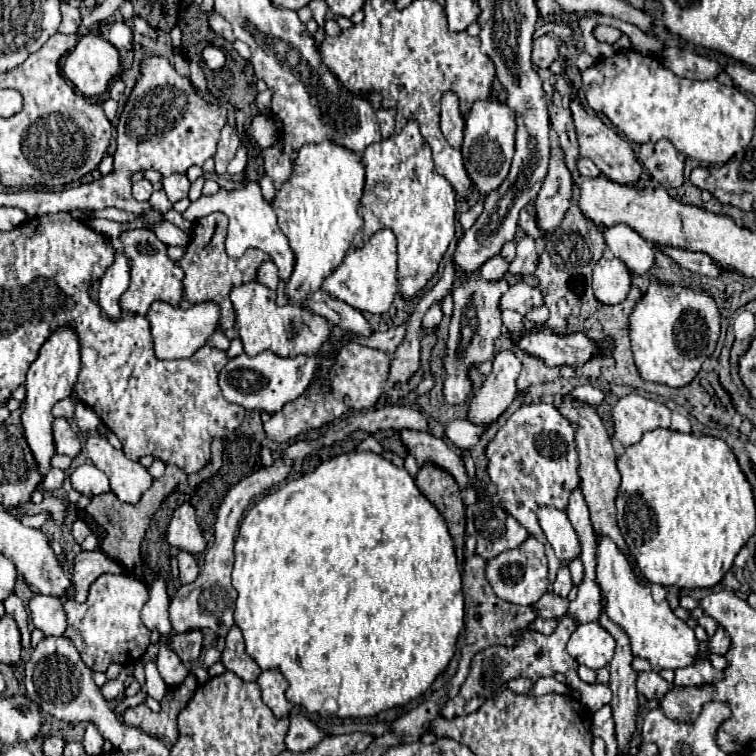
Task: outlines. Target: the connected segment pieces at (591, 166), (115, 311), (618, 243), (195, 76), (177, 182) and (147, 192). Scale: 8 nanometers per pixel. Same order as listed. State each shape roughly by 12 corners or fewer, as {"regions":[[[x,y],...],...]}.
{"regions":[[[577,159],[577,171],[581,175],[597,177],[601,171],[591,159]],[[125,253],[105,271],[99,305],[113,321],[121,317],[119,297],[131,281],[131,261]],[[625,225],[603,231],[607,247],[633,277],[655,267],[649,241]],[[191,63],[189,79],[199,91],[207,91],[199,63]],[[169,175],[163,179],[163,191],[171,203],[187,197],[187,175]],[[147,179],[133,183],[133,197],[149,201],[153,185]]]}

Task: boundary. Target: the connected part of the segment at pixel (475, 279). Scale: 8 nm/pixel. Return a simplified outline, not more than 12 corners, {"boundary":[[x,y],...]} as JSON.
{"boundary":[[469,273],[453,289],[443,397],[463,403],[467,371],[493,357],[509,285]]}

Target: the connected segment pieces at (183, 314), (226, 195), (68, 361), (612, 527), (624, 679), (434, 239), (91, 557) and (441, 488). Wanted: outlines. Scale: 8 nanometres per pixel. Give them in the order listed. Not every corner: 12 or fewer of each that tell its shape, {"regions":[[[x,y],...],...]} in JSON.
{"regions":[[[213,301],[173,307],[153,303],[159,359],[187,359],[219,329]],[[259,181],[201,197],[183,219],[229,217],[229,257],[255,247],[287,281],[295,253]],[[55,331],[27,371],[21,413],[41,477],[55,455],[53,405],[73,393],[79,341]],[[573,397],[557,409],[575,429],[579,477],[597,537],[609,537],[649,585],[615,521],[621,475],[595,407]],[[605,615],[599,617],[615,639],[615,655],[609,663],[613,691],[613,719],[619,751],[635,731],[637,671],[629,637]],[[417,121],[363,153],[363,241],[397,237],[415,297],[455,237],[455,191]],[[101,549],[75,557],[75,601],[85,603],[89,587],[103,573],[123,573]],[[421,467],[417,487],[447,521],[457,557],[465,553],[465,505],[455,479]]]}

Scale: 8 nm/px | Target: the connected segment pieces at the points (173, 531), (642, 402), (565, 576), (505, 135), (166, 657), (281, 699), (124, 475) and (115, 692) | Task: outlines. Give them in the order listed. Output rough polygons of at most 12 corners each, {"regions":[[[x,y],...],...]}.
{"regions":[[[189,503],[173,511],[167,529],[171,547],[203,553],[207,541]],[[625,395],[613,409],[615,437],[627,447],[669,427],[671,411]],[[569,567],[557,571],[553,593],[567,597],[573,589]],[[497,97],[473,103],[461,153],[481,193],[507,177],[515,111]],[[171,635],[161,637],[157,667],[169,687],[189,675],[181,659],[167,647]],[[277,669],[263,671],[257,683],[263,703],[277,717],[293,705],[285,697],[287,679]],[[91,435],[89,459],[123,503],[137,503],[153,479],[141,463]],[[123,667],[121,675],[113,681],[107,681],[101,687],[101,693],[107,701],[123,693],[125,675],[129,667]]]}

